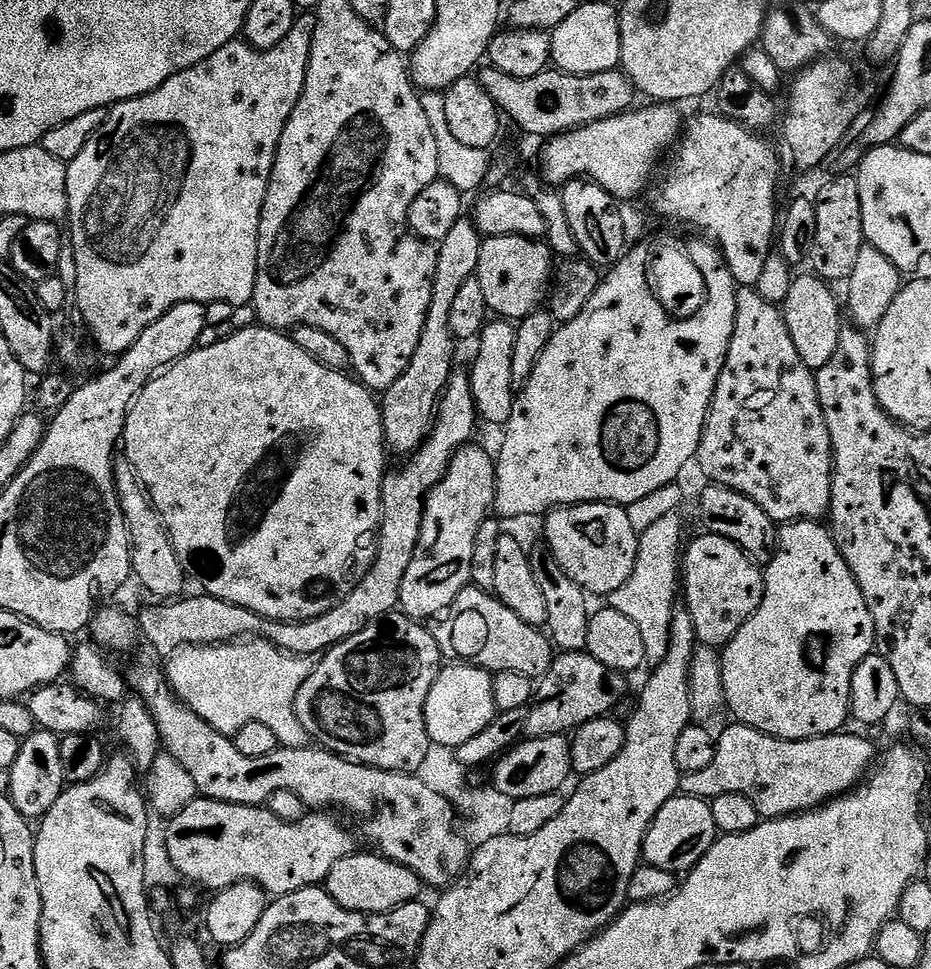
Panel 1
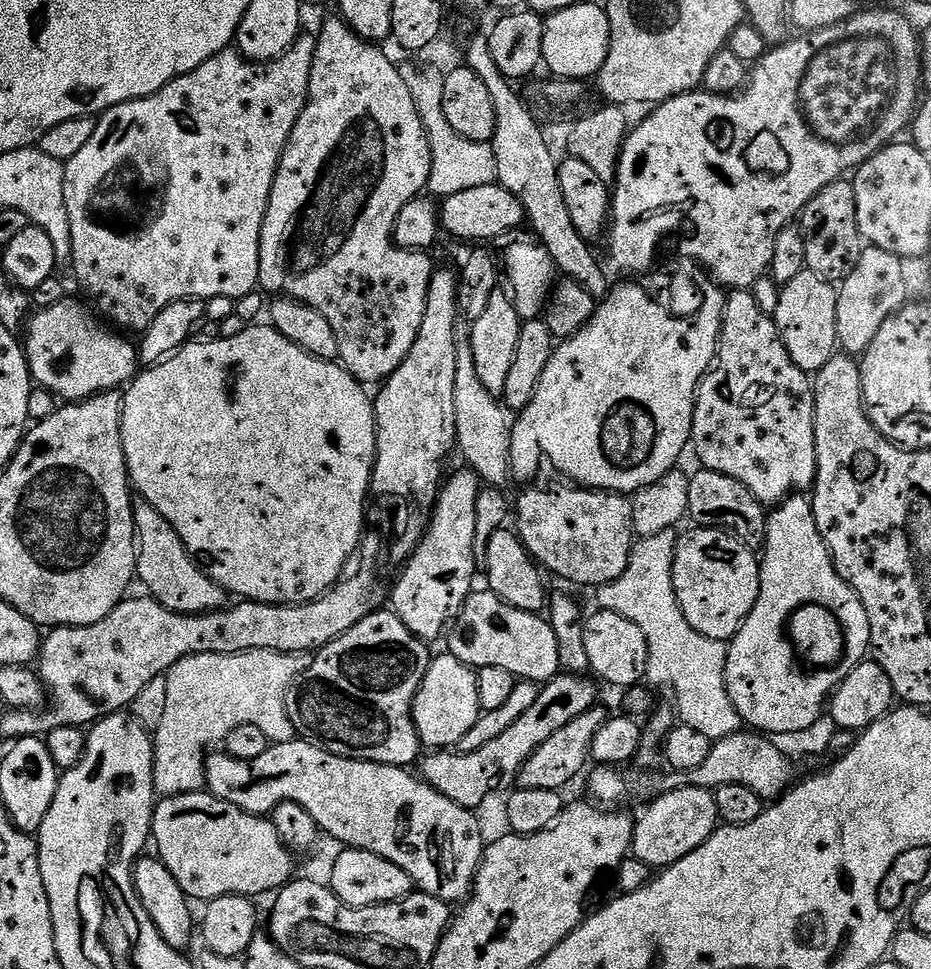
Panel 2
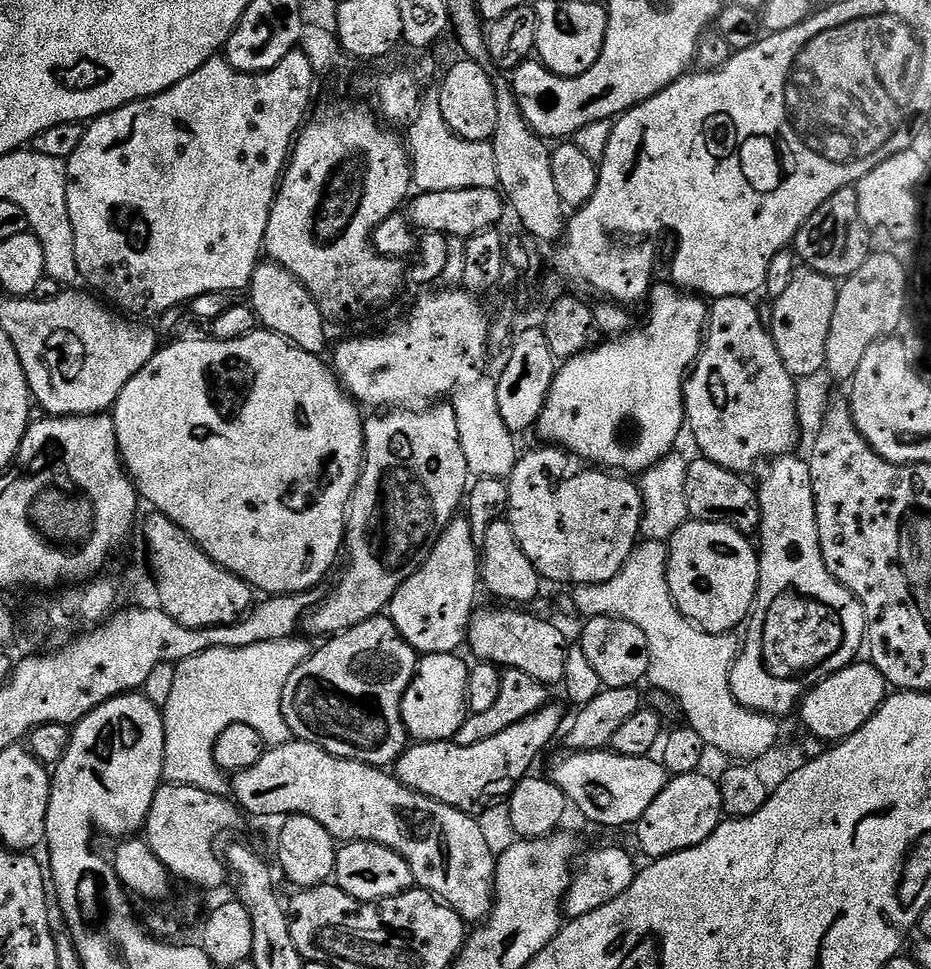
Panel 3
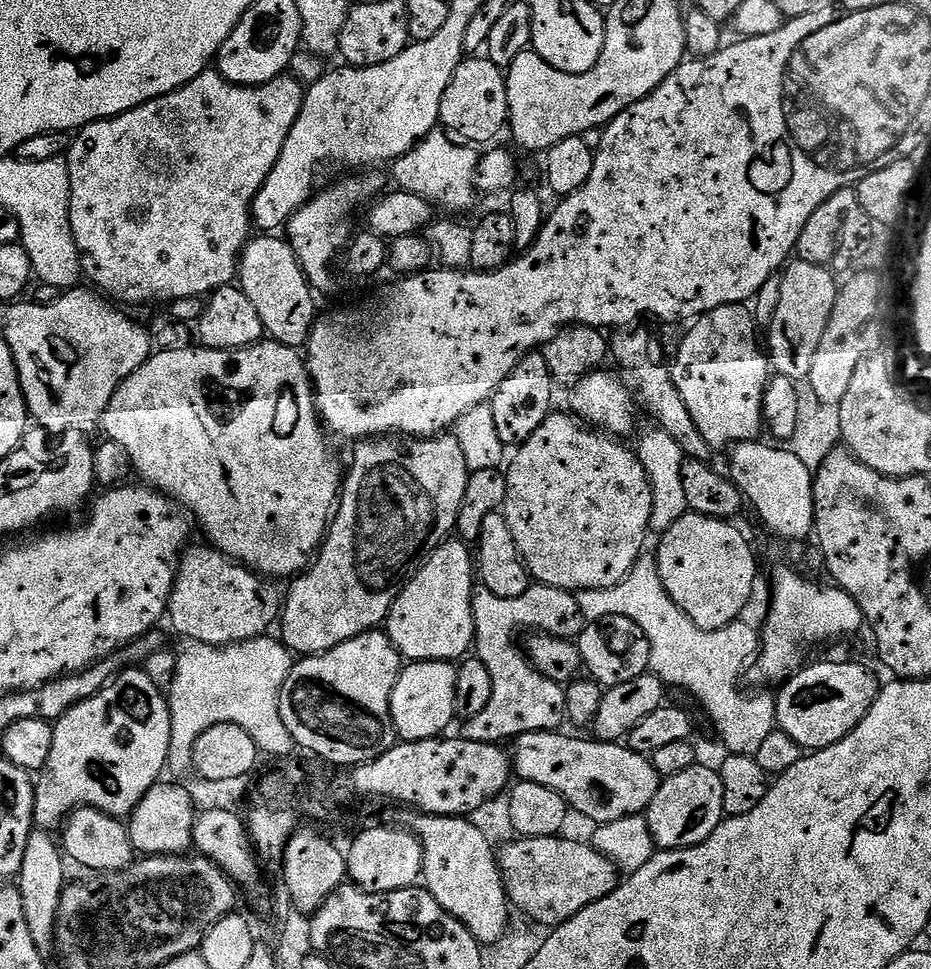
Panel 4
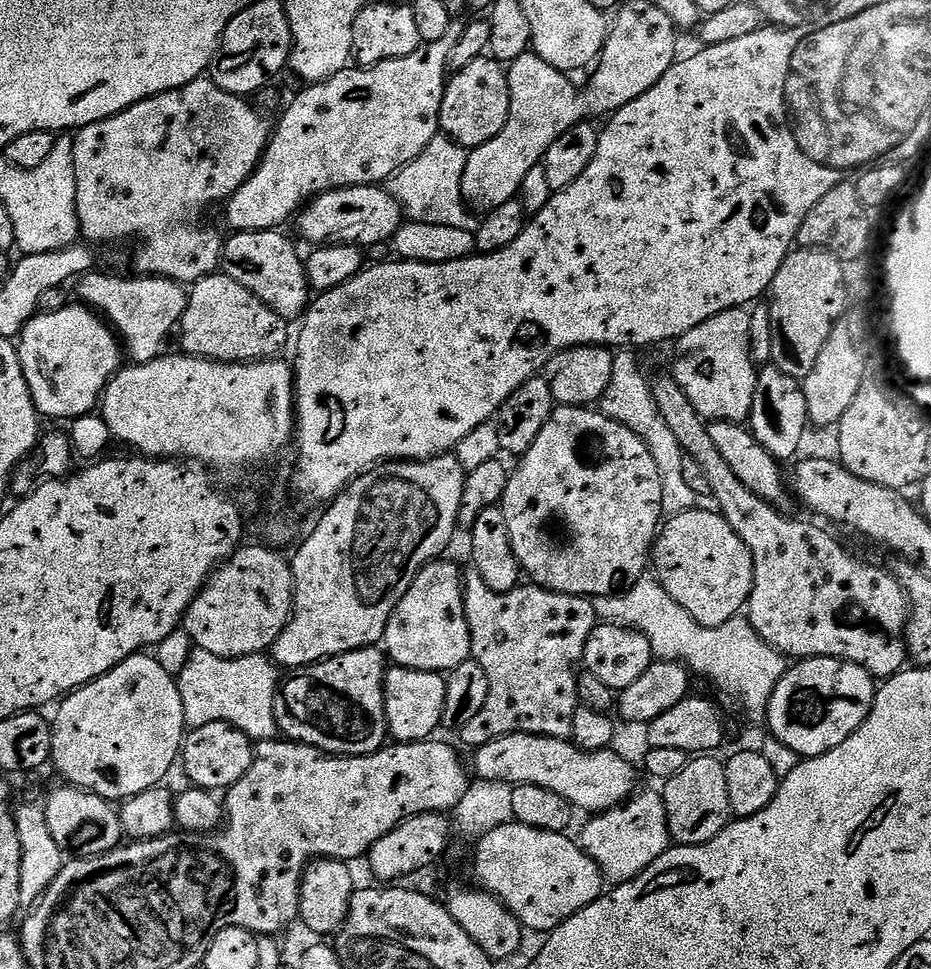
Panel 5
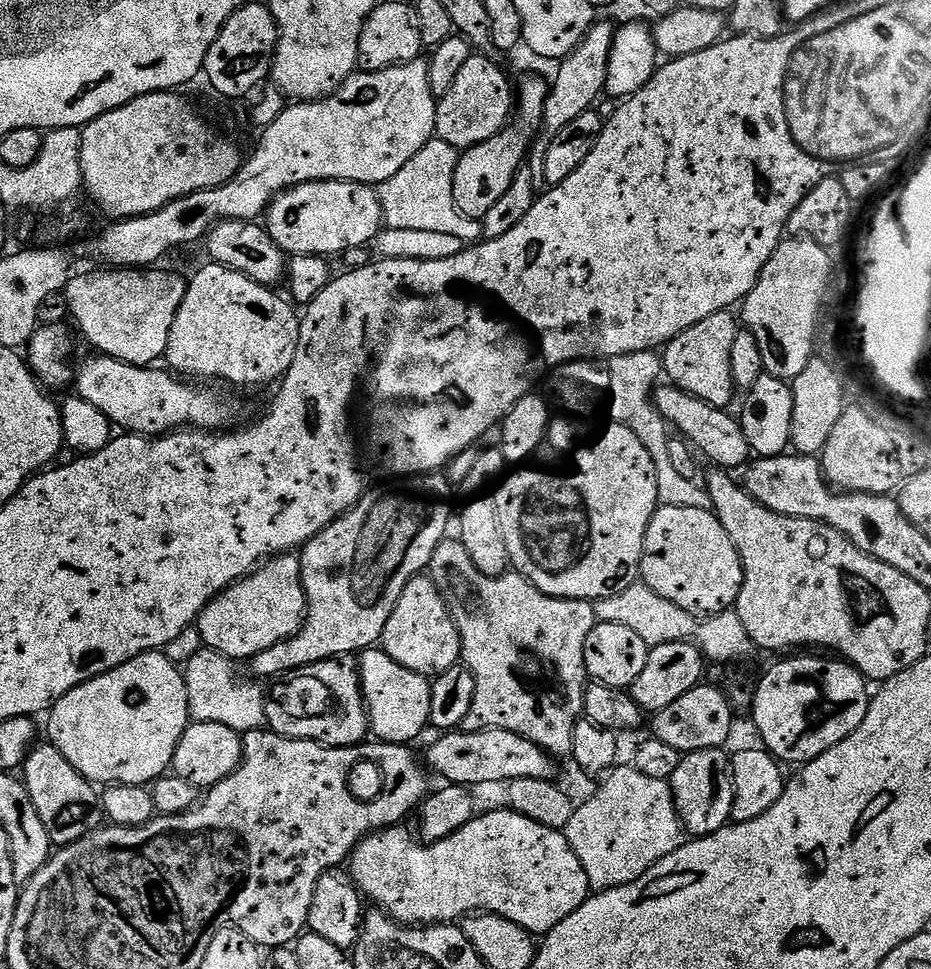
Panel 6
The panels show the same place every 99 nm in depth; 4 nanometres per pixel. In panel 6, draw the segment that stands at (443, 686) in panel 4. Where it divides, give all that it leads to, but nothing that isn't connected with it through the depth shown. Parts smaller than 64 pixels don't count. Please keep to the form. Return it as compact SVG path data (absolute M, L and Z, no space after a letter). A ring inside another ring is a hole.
M373 646L358 656L360 670L360 689L364 695L364 704L368 707L368 727L371 735L377 741L385 744L411 745L411 740L416 740L430 724L430 694L432 693L432 680L420 674L414 674L412 670L406 670L406 666L398 666L394 658L390 658L379 647Z

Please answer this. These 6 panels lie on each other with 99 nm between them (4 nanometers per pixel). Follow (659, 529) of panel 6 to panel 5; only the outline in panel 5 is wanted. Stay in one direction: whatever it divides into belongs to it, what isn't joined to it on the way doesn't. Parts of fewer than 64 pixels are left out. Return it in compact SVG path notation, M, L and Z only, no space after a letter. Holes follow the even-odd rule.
M697 506L692 511L669 515L656 533L656 543L650 553L650 568L660 585L698 622L707 628L717 628L737 619L745 611L752 593L754 562L746 542L734 534L730 522L719 511L703 512Z

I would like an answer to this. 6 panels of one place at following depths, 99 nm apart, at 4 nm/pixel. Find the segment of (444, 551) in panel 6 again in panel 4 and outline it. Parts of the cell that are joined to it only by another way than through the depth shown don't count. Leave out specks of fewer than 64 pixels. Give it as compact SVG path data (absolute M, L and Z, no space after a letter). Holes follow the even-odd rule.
M539 582L529 586L526 594L518 598L498 598L498 594L480 590L472 597L472 617L476 627L474 656L482 662L482 666L486 666L490 682L494 682L494 690L486 710L463 721L463 739L503 745L504 740L512 742L522 734L557 731L568 715L566 691L535 668L525 649L516 645L516 639L520 632L527 633L529 630L549 636L579 637L586 621L575 595L565 588L551 588Z

